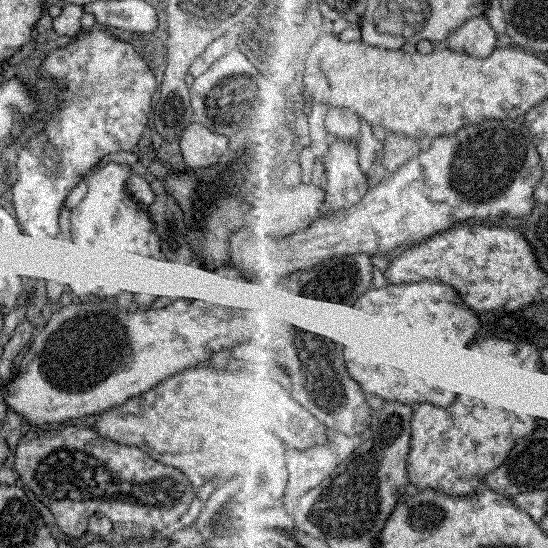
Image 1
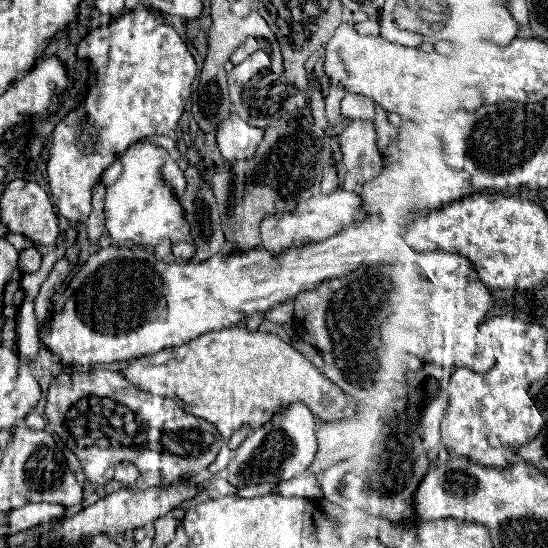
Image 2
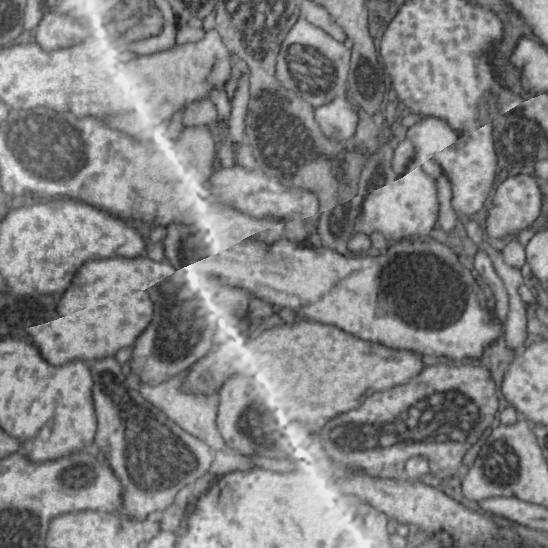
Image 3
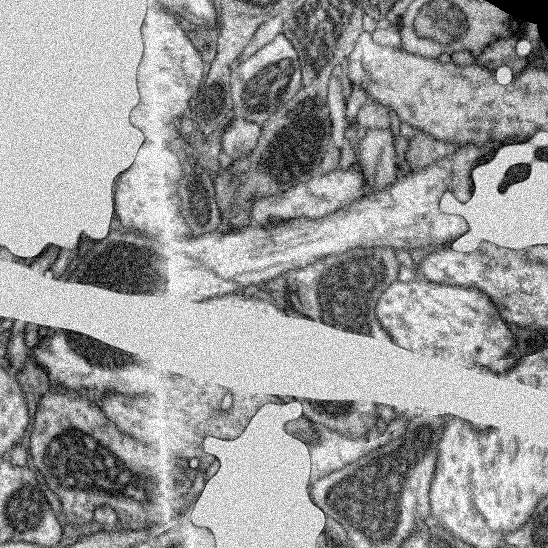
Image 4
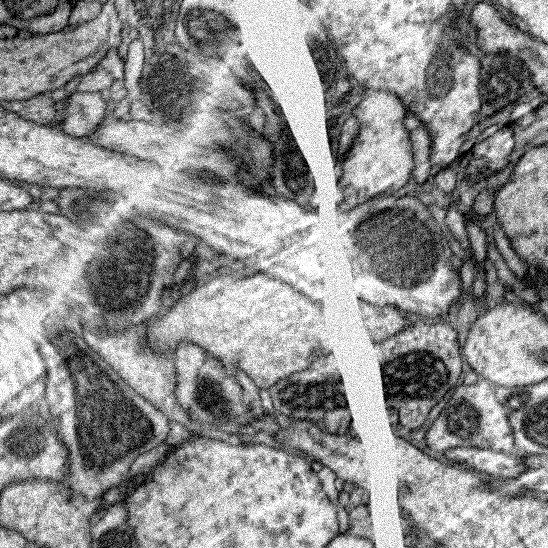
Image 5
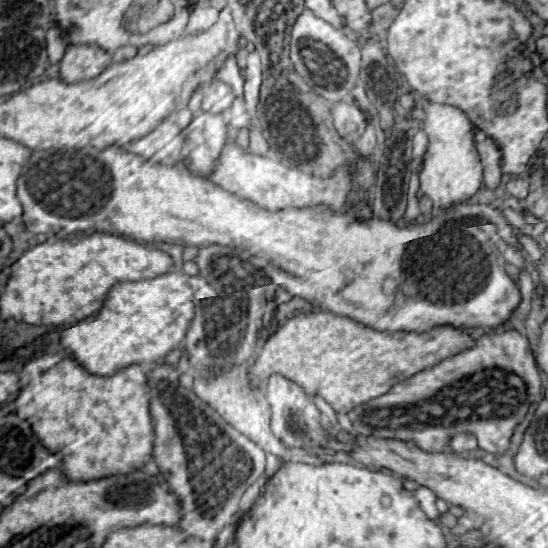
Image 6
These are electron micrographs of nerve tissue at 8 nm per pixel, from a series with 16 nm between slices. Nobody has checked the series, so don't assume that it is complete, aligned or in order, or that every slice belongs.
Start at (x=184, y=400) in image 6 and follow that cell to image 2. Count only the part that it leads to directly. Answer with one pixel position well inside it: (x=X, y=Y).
(x=380, y=465)

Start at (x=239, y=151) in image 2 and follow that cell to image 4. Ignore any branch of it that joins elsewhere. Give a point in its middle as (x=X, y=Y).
(x=240, y=138)

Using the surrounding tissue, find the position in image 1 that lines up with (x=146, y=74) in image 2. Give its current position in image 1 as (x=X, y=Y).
(x=106, y=91)

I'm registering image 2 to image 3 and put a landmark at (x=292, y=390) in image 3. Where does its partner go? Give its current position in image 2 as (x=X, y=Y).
(x=248, y=395)

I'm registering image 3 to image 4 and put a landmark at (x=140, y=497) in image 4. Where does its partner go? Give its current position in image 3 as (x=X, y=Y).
(x=382, y=444)

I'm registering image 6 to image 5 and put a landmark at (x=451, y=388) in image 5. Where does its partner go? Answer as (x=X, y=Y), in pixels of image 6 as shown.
(x=533, y=403)

